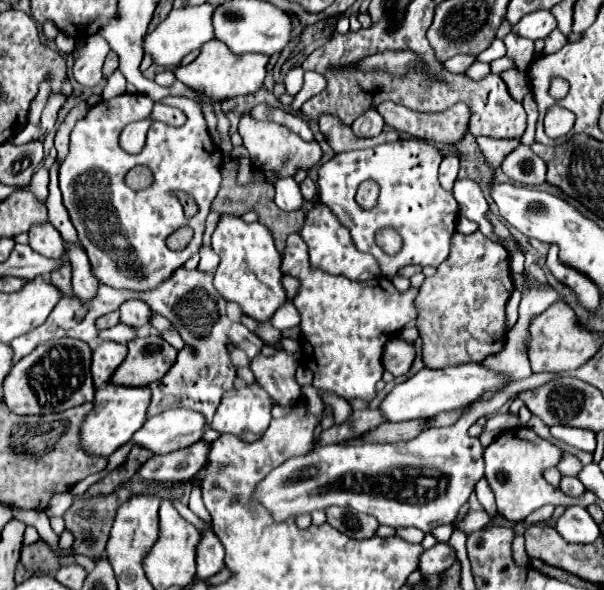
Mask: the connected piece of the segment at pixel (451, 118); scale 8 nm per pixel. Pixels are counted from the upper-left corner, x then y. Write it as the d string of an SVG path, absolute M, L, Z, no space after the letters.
M384 101L378 105L378 111L380 115L384 115L388 127L428 143L444 145L454 145L456 141L460 141L468 131L470 119L470 111L468 107L464 107L464 103L458 103L442 113L420 113L410 111L404 105Z

